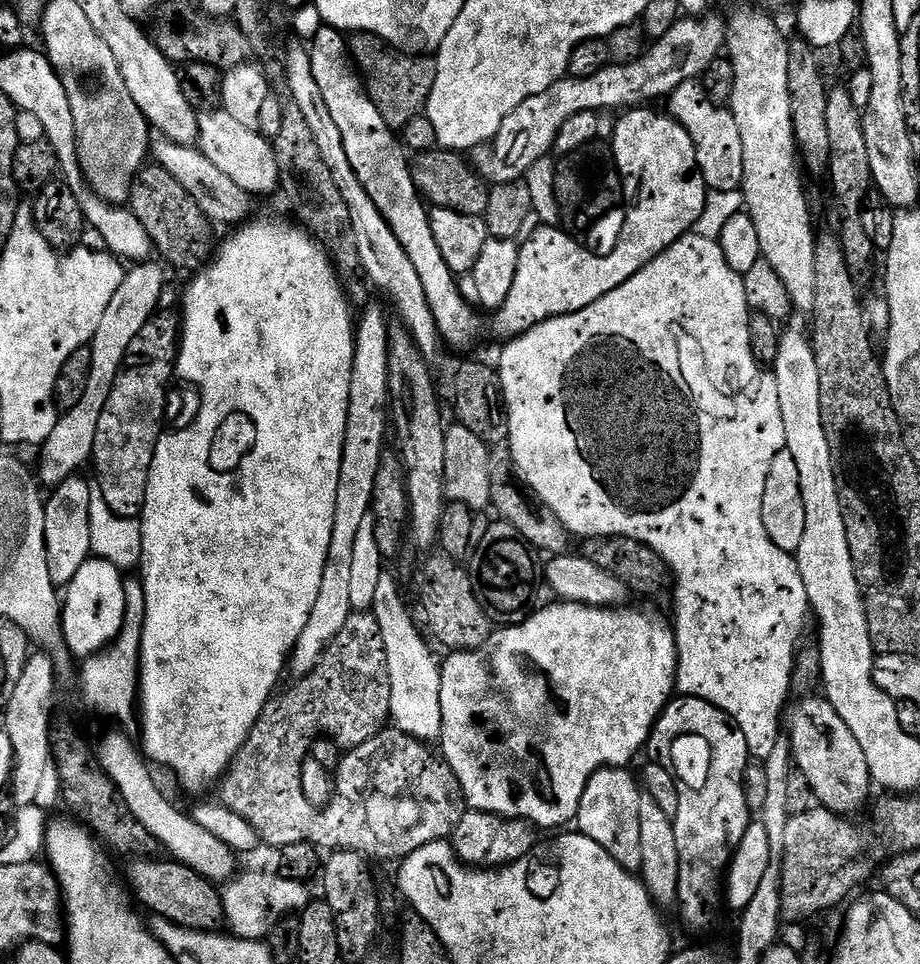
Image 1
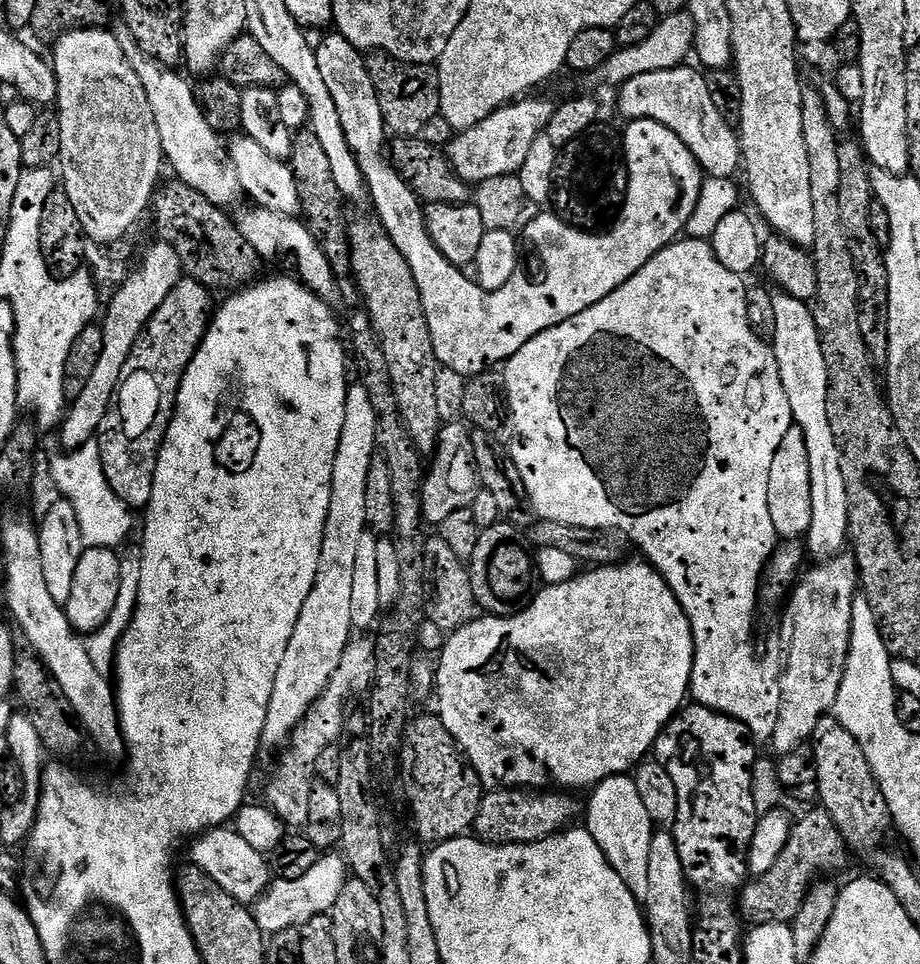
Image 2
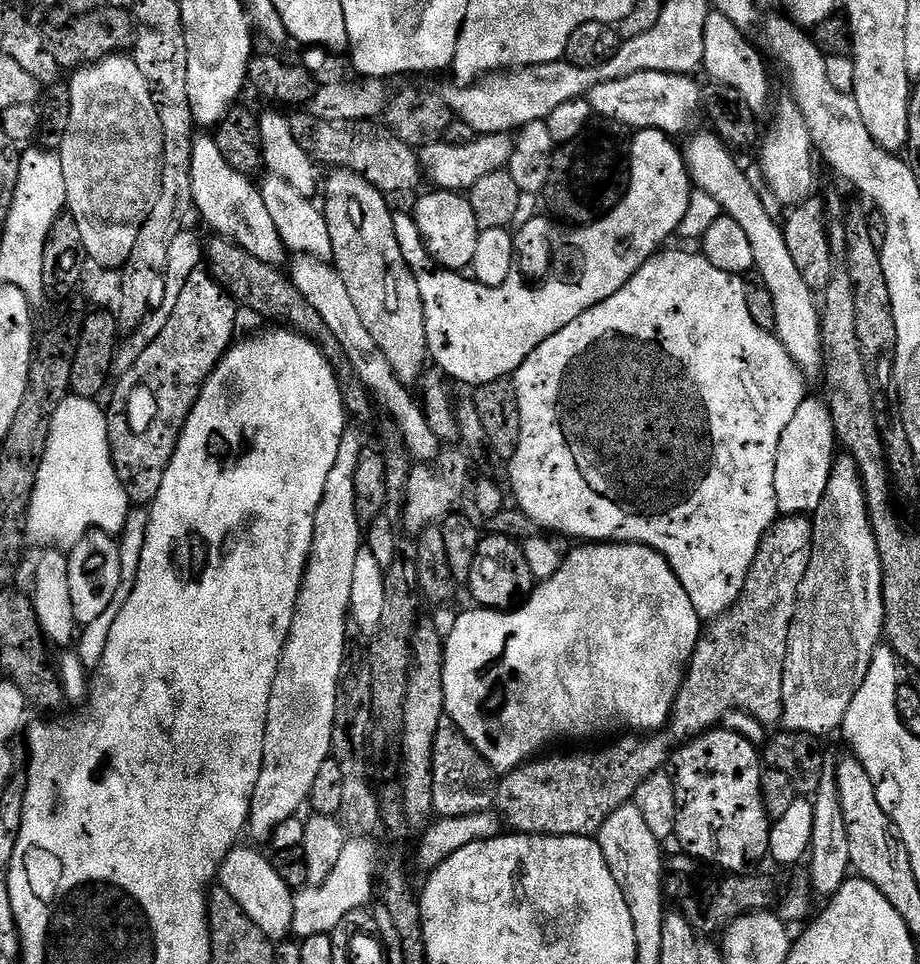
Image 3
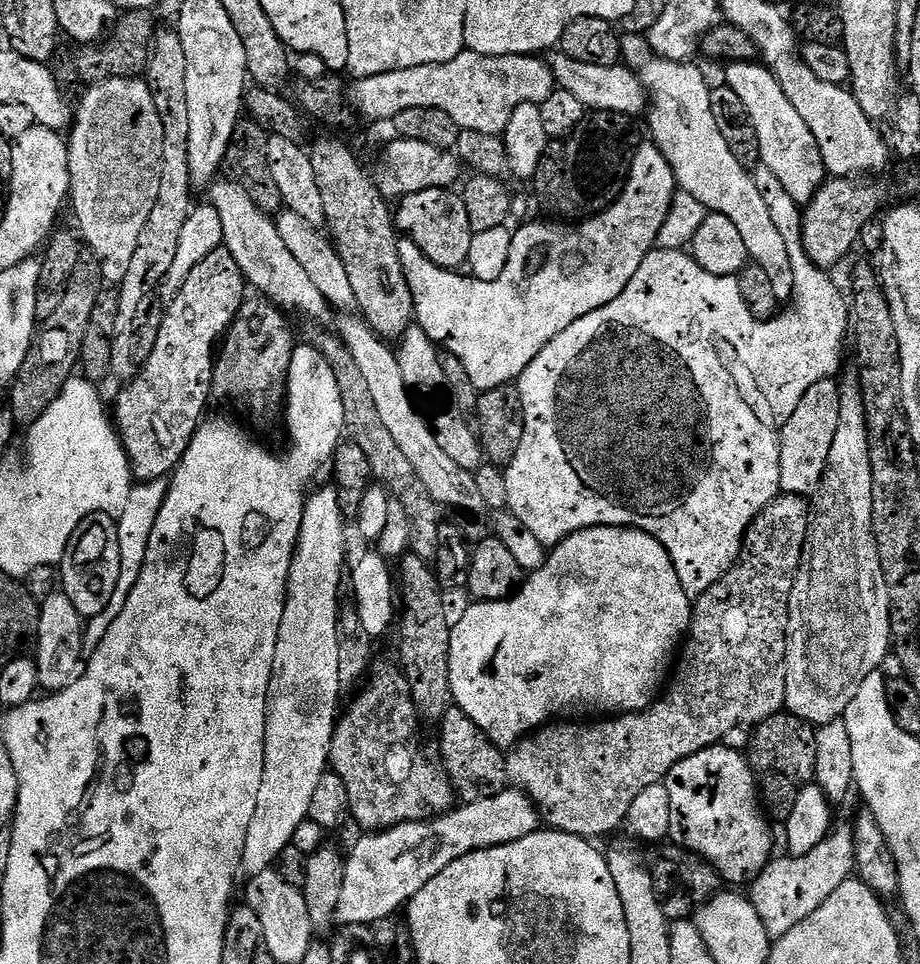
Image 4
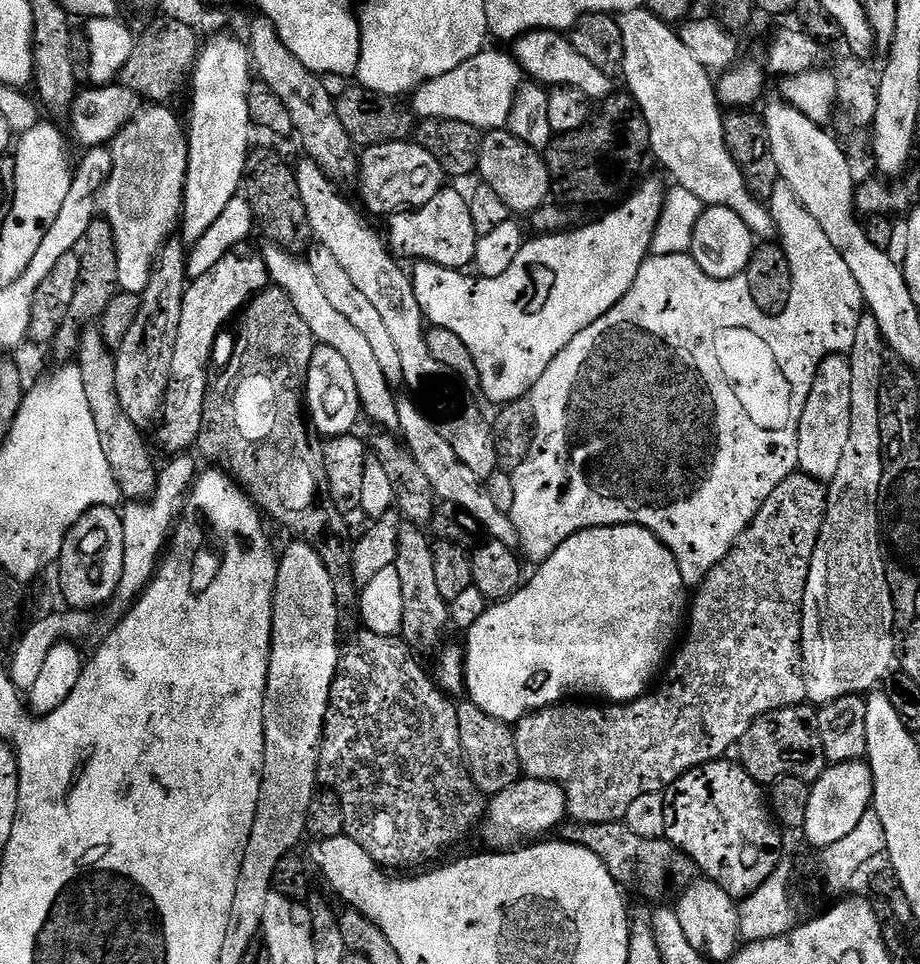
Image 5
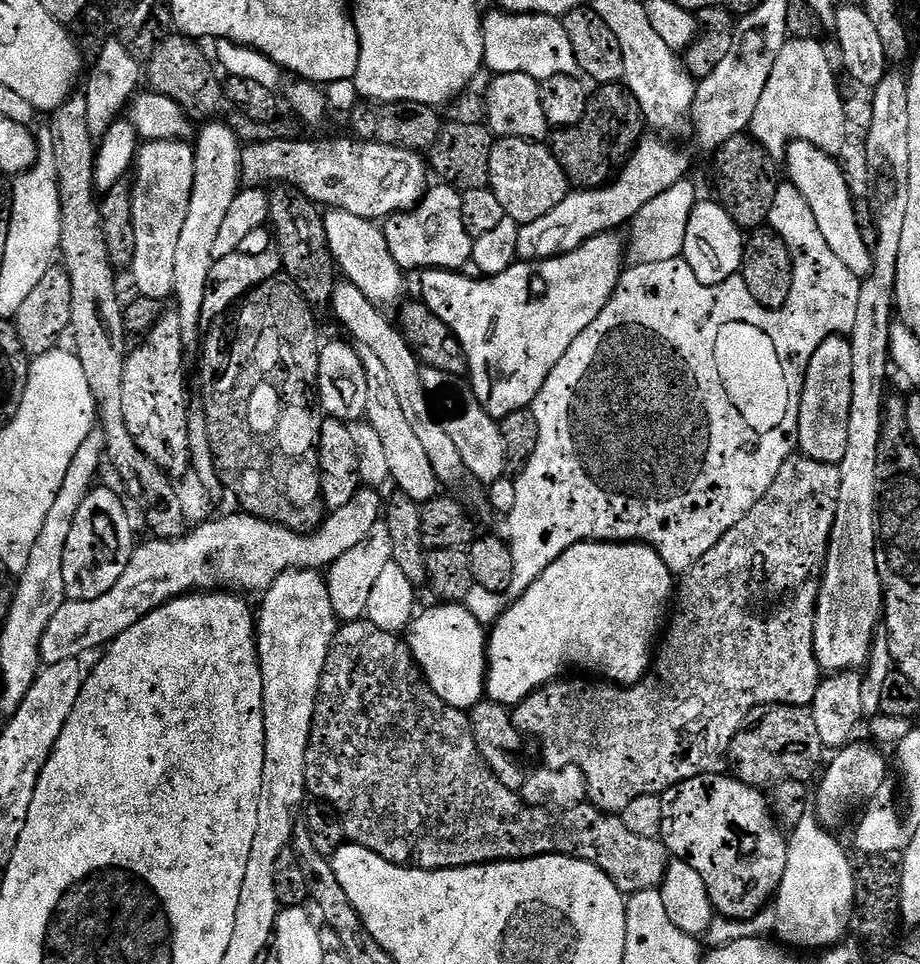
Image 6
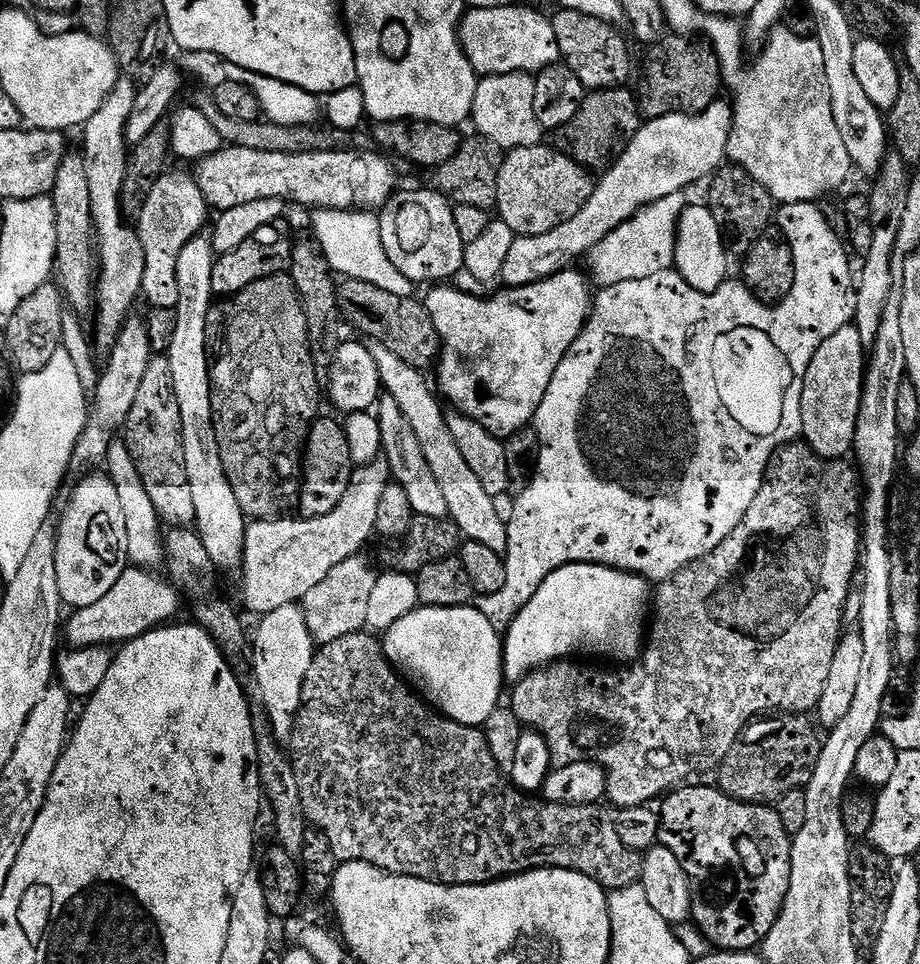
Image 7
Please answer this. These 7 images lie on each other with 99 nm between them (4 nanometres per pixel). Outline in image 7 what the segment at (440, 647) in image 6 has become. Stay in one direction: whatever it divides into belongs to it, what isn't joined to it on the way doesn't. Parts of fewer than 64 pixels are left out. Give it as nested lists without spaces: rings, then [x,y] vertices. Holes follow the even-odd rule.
[[[418,606],[387,628],[382,643],[393,665],[409,677],[417,676],[435,707],[449,720],[484,726],[501,703],[500,691],[506,687],[502,636],[479,607]]]

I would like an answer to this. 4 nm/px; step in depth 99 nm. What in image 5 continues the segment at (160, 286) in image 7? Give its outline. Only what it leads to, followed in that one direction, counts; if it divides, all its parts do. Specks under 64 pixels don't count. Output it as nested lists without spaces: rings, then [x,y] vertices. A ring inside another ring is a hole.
[[[144,106],[135,113],[132,121],[110,141],[112,169],[108,181],[101,186],[98,197],[98,212],[107,220],[114,234],[118,254],[119,291],[143,293],[150,282],[157,256],[167,244],[172,232],[177,231],[184,211],[184,183],[188,173],[188,137],[185,125],[171,112],[168,106]]]

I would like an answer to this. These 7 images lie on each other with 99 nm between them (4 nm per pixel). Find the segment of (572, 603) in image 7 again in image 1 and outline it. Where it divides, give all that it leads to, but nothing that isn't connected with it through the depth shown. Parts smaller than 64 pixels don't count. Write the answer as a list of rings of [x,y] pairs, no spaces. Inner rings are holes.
[[[552,602],[556,604],[548,604],[541,612],[533,611],[531,615],[525,618],[521,624],[508,624],[504,629],[493,631],[491,638],[485,642],[481,648],[473,648],[470,652],[452,652],[449,655],[449,660],[443,661],[440,669],[440,681],[442,682],[442,745],[444,744],[444,752],[442,751],[443,759],[448,761],[448,765],[454,770],[454,774],[458,778],[458,782],[464,791],[464,798],[467,807],[473,812],[489,812],[495,816],[506,816],[510,820],[526,820],[534,825],[537,829],[543,828],[560,828],[563,824],[572,824],[575,821],[577,814],[582,806],[582,798],[586,794],[586,788],[590,782],[592,775],[599,768],[623,768],[631,765],[631,760],[640,752],[640,747],[648,740],[648,735],[654,732],[658,721],[664,714],[665,708],[668,707],[669,700],[673,699],[674,689],[677,687],[678,677],[678,647],[677,634],[674,631],[673,625],[668,624],[656,612],[643,612],[640,608],[628,608],[629,606],[617,606],[614,608],[597,608],[590,604],[569,604],[567,602]]]

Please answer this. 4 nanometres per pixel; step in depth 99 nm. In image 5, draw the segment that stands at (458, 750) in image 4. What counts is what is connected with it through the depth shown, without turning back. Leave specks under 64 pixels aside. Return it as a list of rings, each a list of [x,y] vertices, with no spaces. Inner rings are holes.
[[[463,703],[456,704],[456,713],[464,759],[468,761],[472,781],[478,786],[478,790],[483,792],[485,797],[491,798],[506,790],[506,786],[514,786],[514,782],[521,779],[516,734],[498,718],[490,718],[490,714],[486,714],[486,710],[482,710],[477,704]]]

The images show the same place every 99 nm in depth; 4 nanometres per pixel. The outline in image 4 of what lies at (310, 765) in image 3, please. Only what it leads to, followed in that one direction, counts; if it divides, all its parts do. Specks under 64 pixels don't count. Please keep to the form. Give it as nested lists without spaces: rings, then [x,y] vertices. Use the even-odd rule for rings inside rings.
[[[335,487],[320,488],[311,493],[305,499],[304,513],[302,514],[302,530],[300,531],[300,541],[296,543],[296,553],[290,566],[290,578],[288,579],[288,595],[284,597],[284,613],[282,614],[282,626],[278,626],[278,646],[274,646],[274,666],[270,674],[270,686],[268,687],[268,709],[266,710],[266,746],[264,747],[264,769],[262,770],[262,786],[258,790],[258,806],[254,810],[254,818],[250,822],[250,831],[246,834],[246,846],[244,847],[243,871],[249,877],[257,876],[260,872],[267,872],[279,861],[280,855],[292,844],[294,834],[298,826],[302,826],[308,819],[310,802],[314,798],[314,789],[318,787],[318,782],[322,782],[324,773],[329,771],[330,746],[332,745],[332,736],[336,732],[338,723],[338,711],[336,707],[340,704],[342,689],[340,679],[338,678],[338,614],[340,613],[340,594],[342,585],[340,579],[345,579],[346,568],[344,572],[344,555],[348,552],[348,536],[344,533],[344,524],[346,517],[338,504],[338,494]]]

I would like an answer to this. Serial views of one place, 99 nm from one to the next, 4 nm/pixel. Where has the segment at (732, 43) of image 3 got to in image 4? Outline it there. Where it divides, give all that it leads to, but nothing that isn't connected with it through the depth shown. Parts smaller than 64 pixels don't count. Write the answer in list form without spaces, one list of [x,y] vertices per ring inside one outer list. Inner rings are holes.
[[[732,62],[727,67],[723,83],[738,94],[742,106],[746,106],[746,114],[750,114],[750,122],[754,122],[754,130],[758,130],[760,164],[772,171],[771,179],[795,204],[807,206],[826,183],[822,150],[818,150],[810,126],[806,126],[802,114],[790,106],[790,98],[786,98],[782,86],[778,86],[778,78],[771,68],[760,62]]]

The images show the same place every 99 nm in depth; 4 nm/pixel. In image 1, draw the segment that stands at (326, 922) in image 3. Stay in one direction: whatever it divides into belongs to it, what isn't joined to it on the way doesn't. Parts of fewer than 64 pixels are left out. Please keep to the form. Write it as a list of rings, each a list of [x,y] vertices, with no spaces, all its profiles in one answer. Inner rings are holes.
[[[244,872],[239,876],[240,873],[223,885],[222,895],[224,897],[224,920],[232,926],[231,935],[240,936],[243,940],[264,940],[283,918],[289,914],[299,913],[310,903],[309,885],[303,880],[287,880],[285,876],[279,874],[271,876],[268,872]]]

